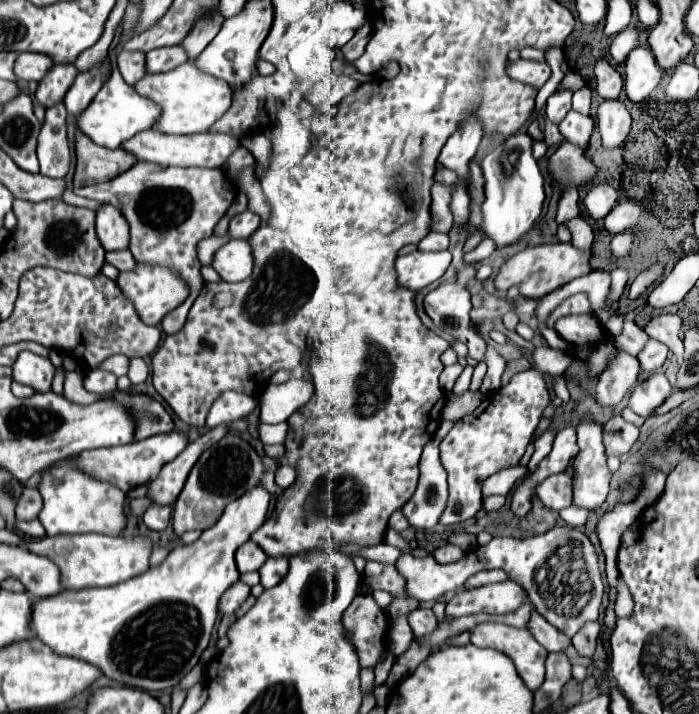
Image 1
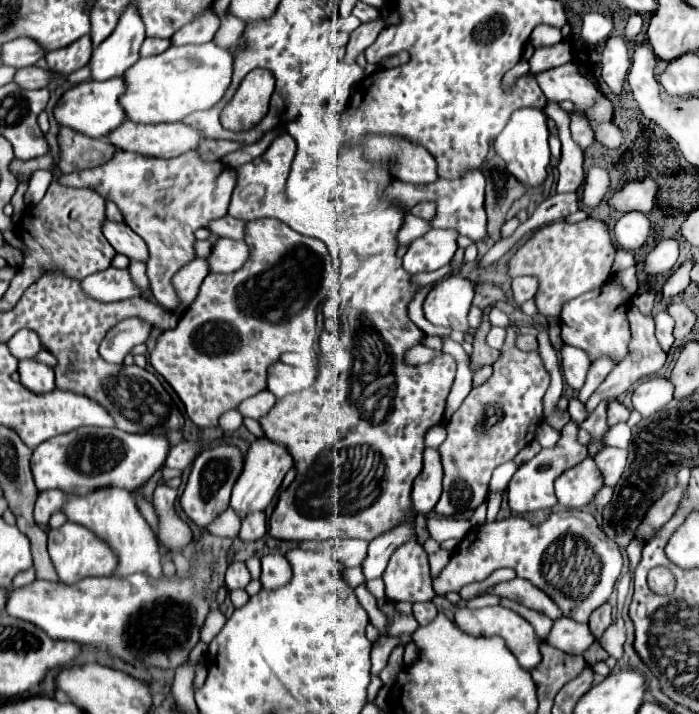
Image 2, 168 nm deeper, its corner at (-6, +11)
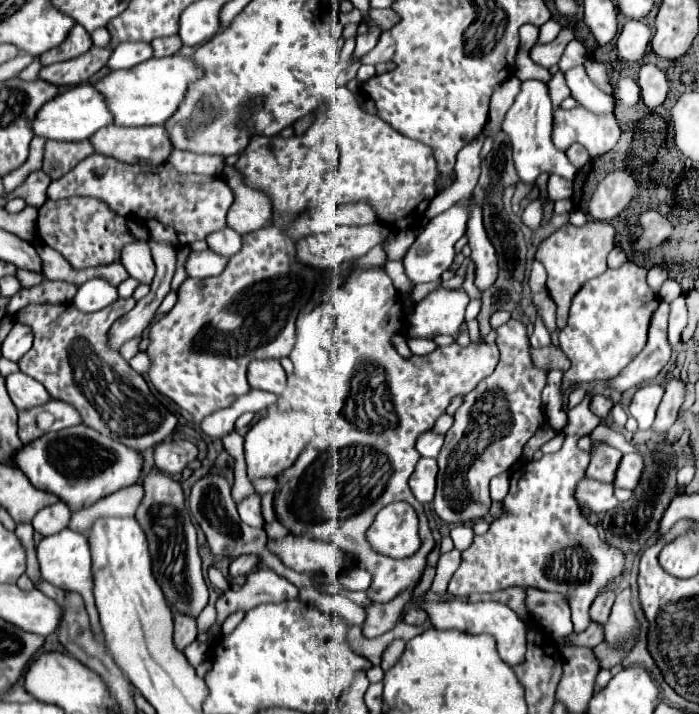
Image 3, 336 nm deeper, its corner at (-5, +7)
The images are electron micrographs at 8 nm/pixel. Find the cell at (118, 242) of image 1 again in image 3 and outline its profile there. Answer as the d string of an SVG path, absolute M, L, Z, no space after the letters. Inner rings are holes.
M141 240L141 242L125 246L121 264L125 266L125 270L129 272L131 278L139 280L141 284L151 284L151 280L155 276L155 262L153 262L147 242Z

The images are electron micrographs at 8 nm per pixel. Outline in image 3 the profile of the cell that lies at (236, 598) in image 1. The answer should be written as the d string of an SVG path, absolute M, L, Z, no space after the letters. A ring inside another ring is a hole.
M243 554L243 556L239 556L239 558L235 558L231 562L229 572L231 572L231 576L249 574L257 564L259 564L259 556L255 556L255 554Z

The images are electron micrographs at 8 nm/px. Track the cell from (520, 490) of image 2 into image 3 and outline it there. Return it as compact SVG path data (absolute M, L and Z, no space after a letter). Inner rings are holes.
M585 398L567 410L567 424L561 430L565 434L561 450L535 462L527 461L511 472L511 488L503 500L503 514L491 522L487 534L475 536L471 548L463 552L461 566L449 580L447 592L451 596L463 598L473 592L497 592L511 586L563 592L571 604L573 630L583 632L589 626L591 602L625 566L623 552L599 538L589 520L581 516L575 498L575 488L589 464L589 452L579 450L577 442L589 436L599 422L601 418L589 410L589 400Z

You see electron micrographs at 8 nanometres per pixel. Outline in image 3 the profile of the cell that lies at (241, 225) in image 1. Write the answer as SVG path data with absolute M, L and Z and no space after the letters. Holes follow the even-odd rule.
M223 228L223 230L207 236L207 244L215 254L231 258L233 254L237 254L241 250L241 236L231 228Z

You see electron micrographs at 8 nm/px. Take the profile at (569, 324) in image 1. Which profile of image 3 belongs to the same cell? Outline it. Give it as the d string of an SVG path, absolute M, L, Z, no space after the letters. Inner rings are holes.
M625 262L621 268L589 280L575 294L569 322L559 332L561 350L571 360L571 368L561 380L561 394L585 382L611 380L645 348L649 322L659 306L659 294L649 288L645 276L647 268Z

